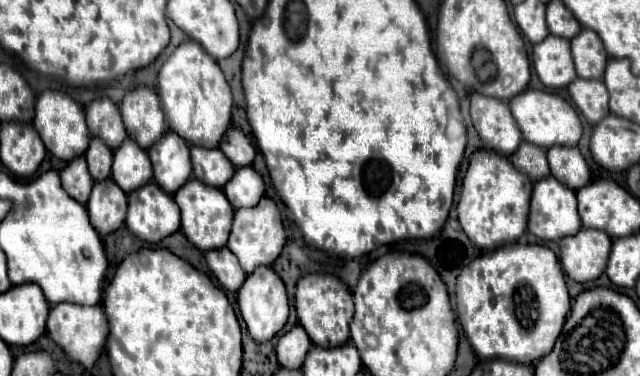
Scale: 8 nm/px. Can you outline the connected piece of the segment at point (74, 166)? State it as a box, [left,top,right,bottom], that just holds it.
[61,156,93,204]

